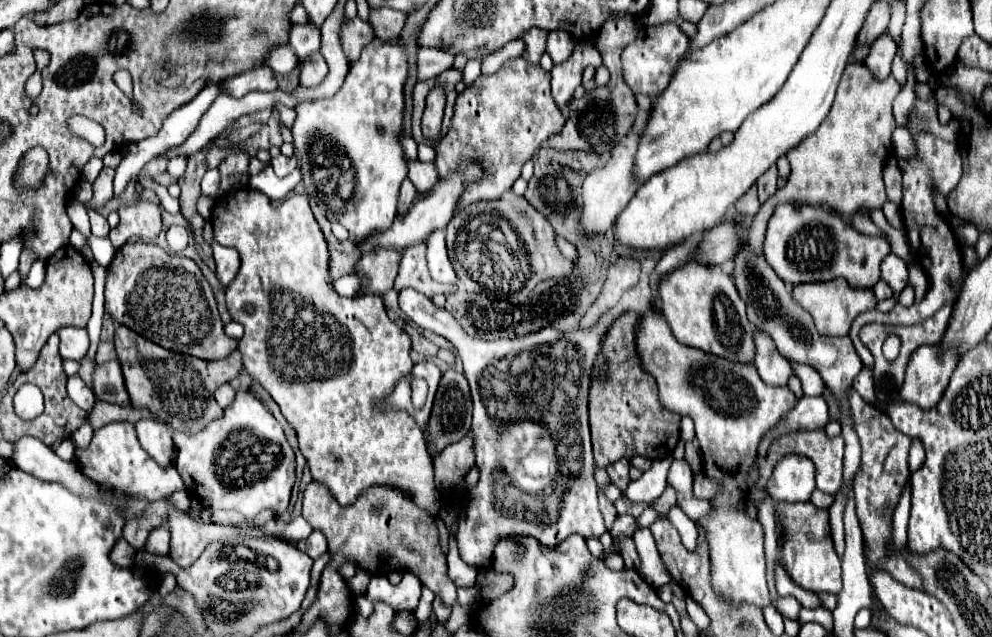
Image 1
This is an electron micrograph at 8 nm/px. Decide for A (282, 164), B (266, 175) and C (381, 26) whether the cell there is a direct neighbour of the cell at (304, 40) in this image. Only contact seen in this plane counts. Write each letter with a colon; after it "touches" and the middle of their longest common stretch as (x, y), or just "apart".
A: apart
B: apart
C: apart

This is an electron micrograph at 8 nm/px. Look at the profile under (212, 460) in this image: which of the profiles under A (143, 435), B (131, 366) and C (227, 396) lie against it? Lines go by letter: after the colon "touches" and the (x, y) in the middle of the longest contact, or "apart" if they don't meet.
A: touches (174, 446)
B: touches (203, 427)
C: touches (232, 402)

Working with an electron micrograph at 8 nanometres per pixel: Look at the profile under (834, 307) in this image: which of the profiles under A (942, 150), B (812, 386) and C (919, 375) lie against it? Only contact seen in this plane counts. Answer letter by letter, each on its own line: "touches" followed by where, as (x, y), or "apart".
A: touches (856, 316)
B: apart
C: apart

